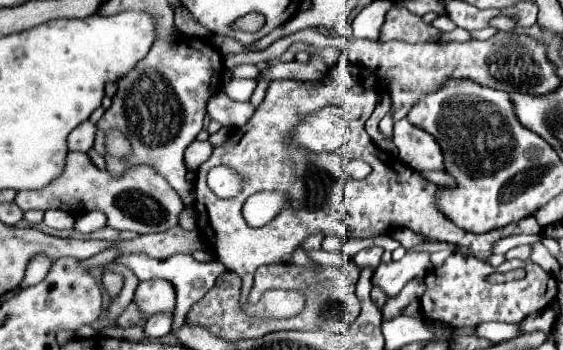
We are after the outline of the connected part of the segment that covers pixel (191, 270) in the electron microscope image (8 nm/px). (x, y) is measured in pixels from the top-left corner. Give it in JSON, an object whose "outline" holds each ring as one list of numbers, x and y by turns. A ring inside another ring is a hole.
{"outline":[[119,255,115,259,115,263,131,269,137,275,139,281,167,279,167,281,173,283,173,287,177,291,177,307,175,307,175,313,173,313,173,331,177,331,183,325,183,319,185,319,189,307,193,303,197,303,215,285,215,279,225,271,223,263,219,263,217,259,213,263,199,263,191,255,173,255,169,259,153,259,149,255]]}

